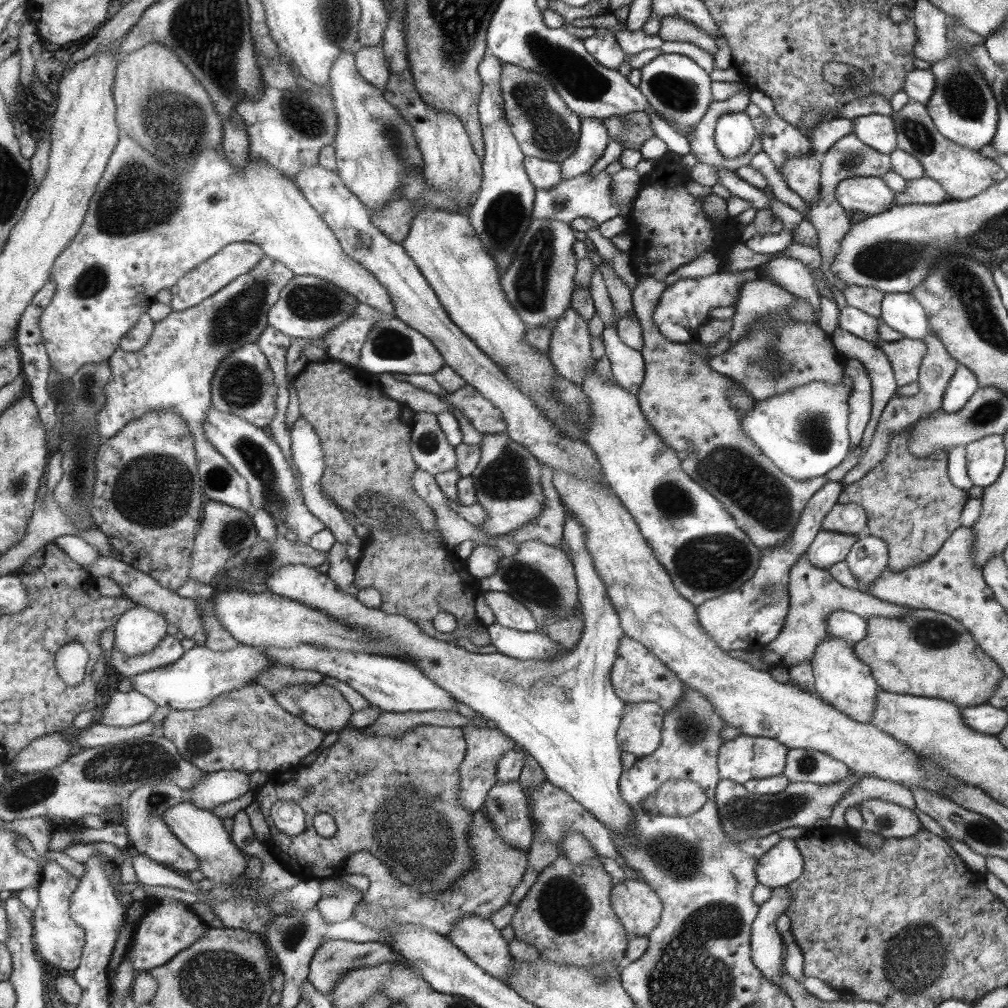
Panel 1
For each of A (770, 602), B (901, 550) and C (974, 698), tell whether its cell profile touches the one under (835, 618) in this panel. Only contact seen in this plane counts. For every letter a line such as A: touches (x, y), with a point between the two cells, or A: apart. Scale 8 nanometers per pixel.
A: apart
B: apart
C: touches (865, 634)

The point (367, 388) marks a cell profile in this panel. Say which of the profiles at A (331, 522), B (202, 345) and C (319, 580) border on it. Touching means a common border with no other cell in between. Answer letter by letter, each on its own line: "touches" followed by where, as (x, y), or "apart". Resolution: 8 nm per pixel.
A: touches (320, 448)
B: apart
C: touches (416, 624)

